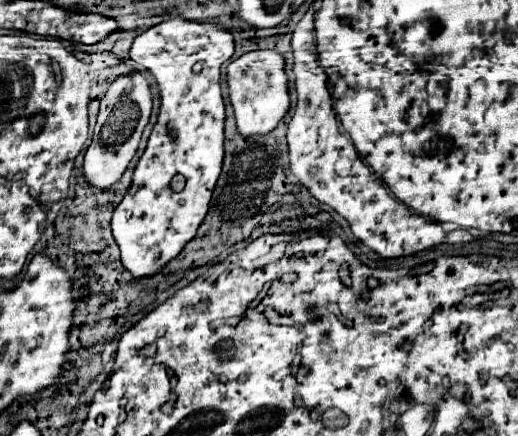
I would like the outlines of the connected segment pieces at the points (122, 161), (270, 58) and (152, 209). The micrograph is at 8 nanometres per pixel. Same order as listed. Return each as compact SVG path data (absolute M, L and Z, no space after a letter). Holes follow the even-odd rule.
M133 71L129 75L117 77L109 87L109 91L105 93L105 97L101 99L93 141L85 151L83 177L89 185L97 189L109 189L113 183L121 179L139 147L139 139L149 121L149 115L151 115L151 91L149 83L141 77L141 73Z
M251 51L231 61L227 67L229 101L235 111L237 129L243 137L269 135L289 109L287 75L283 71L283 57L275 51Z
M181 17L163 21L147 31L143 31L129 51L131 61L145 67L155 75L159 95L161 95L161 111L157 123L151 131L145 153L141 155L133 183L127 189L123 201L115 207L111 229L113 237L121 249L123 267L133 273L133 277L147 277L157 273L167 261L177 257L187 241L191 241L207 215L213 187L219 179L223 165L223 121L225 121L225 105L221 97L221 65L233 55L233 35L219 25L199 25ZM173 175L183 175L187 185L183 191L173 191L169 187Z

